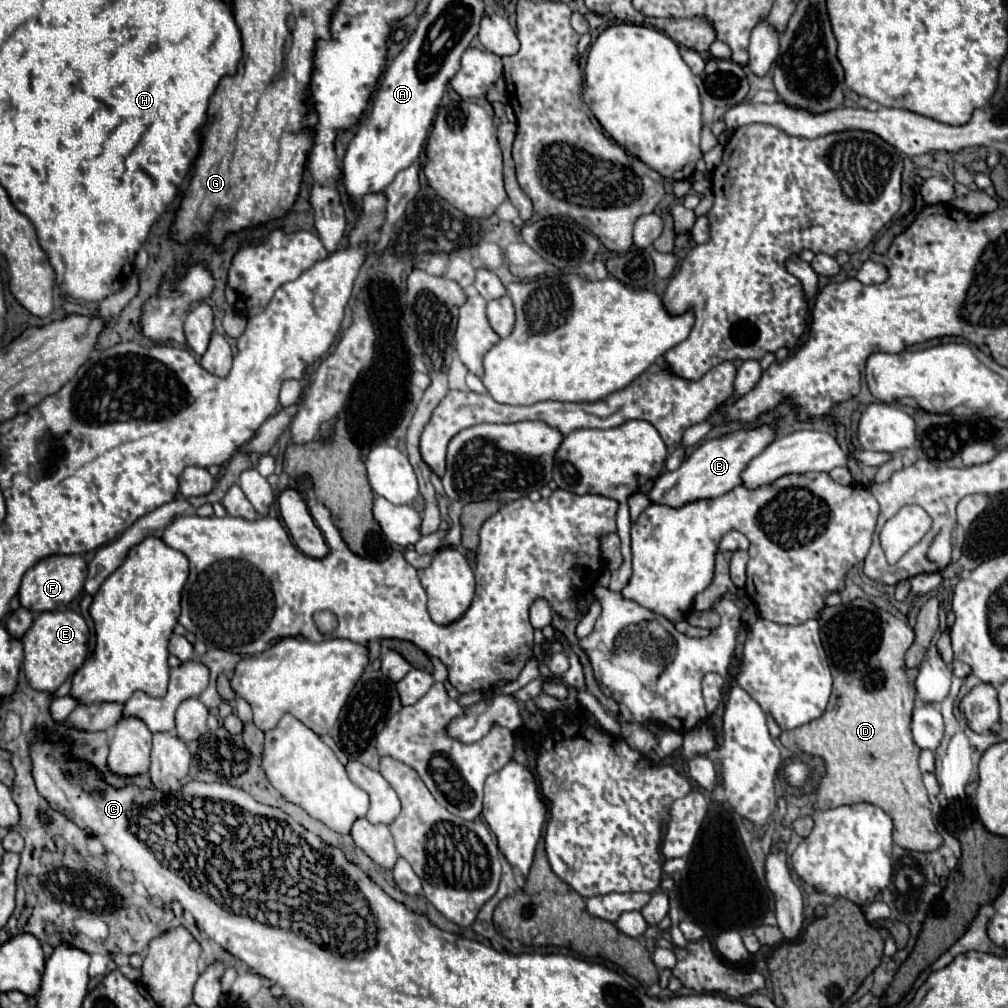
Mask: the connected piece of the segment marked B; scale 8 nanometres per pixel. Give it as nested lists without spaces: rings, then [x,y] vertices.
[[[761,424],[757,428],[741,428],[729,434],[723,434],[719,438],[707,440],[701,446],[693,450],[689,458],[683,460],[683,464],[675,472],[665,472],[657,478],[653,490],[649,492],[651,502],[655,504],[667,504],[667,506],[683,506],[693,500],[701,498],[717,498],[727,494],[731,488],[741,484],[741,472],[747,468],[747,464],[759,456],[773,440],[777,438],[777,426]]]

